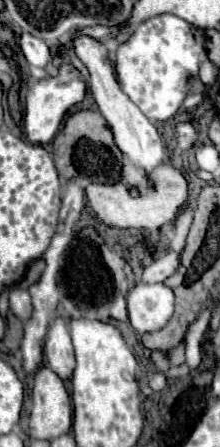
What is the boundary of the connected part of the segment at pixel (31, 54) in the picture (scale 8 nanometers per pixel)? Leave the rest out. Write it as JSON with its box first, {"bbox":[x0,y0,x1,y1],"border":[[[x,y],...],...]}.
{"bbox":[19,33,51,67],"border":[[[29,33],[19,35],[19,49],[25,55],[27,63],[33,67],[47,67],[47,61],[51,59],[47,53],[47,43],[39,41],[37,37],[31,37]]]}

